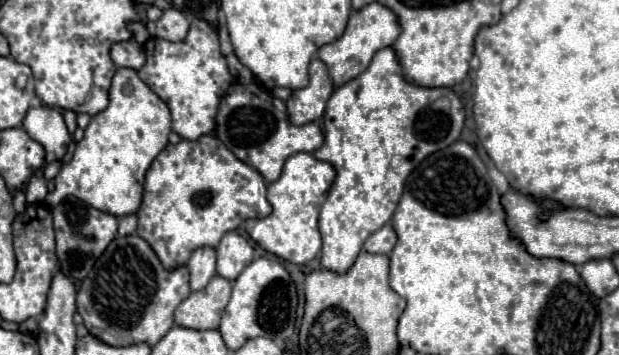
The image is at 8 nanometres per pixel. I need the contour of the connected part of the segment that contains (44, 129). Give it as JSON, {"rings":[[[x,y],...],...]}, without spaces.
{"rings":[[[33,106],[23,120],[25,132],[45,148],[45,166],[65,156],[71,142],[71,134],[65,128],[59,110],[47,106]]]}

